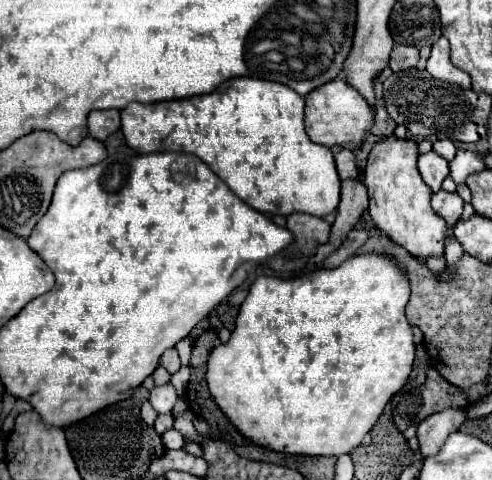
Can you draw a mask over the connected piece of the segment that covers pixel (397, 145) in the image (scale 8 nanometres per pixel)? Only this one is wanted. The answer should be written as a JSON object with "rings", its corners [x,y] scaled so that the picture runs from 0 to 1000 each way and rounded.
{"rings":[[[785,285],[768,294],[752,323],[748,344],[740,352],[740,381],[752,406],[752,452],[760,469],[785,485],[805,510],[821,515],[837,535],[850,535],[858,548],[866,548],[874,535],[898,535],[902,531],[902,506],[911,494],[911,469],[907,460],[878,440],[874,415],[878,398],[870,385],[862,385],[850,352],[850,306],[837,290],[805,290]]]}

